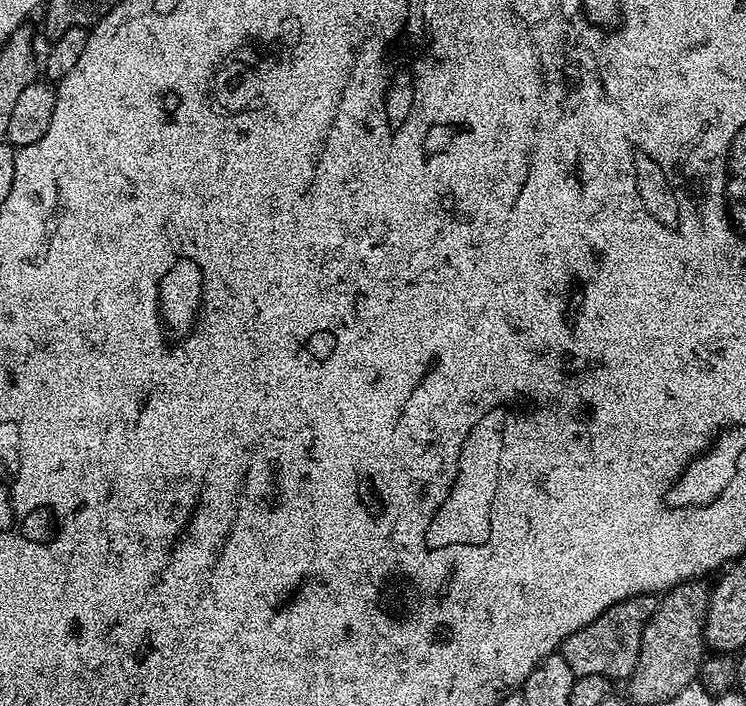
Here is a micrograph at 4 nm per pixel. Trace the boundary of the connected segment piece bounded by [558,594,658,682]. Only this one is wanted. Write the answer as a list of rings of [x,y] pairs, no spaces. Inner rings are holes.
[[[649,594],[610,606],[610,610],[598,614],[594,622],[566,637],[558,649],[559,655],[564,657],[566,666],[570,666],[576,677],[598,675],[606,677],[609,682],[626,679],[640,664],[642,634],[650,618],[656,613],[657,603],[657,597]]]

